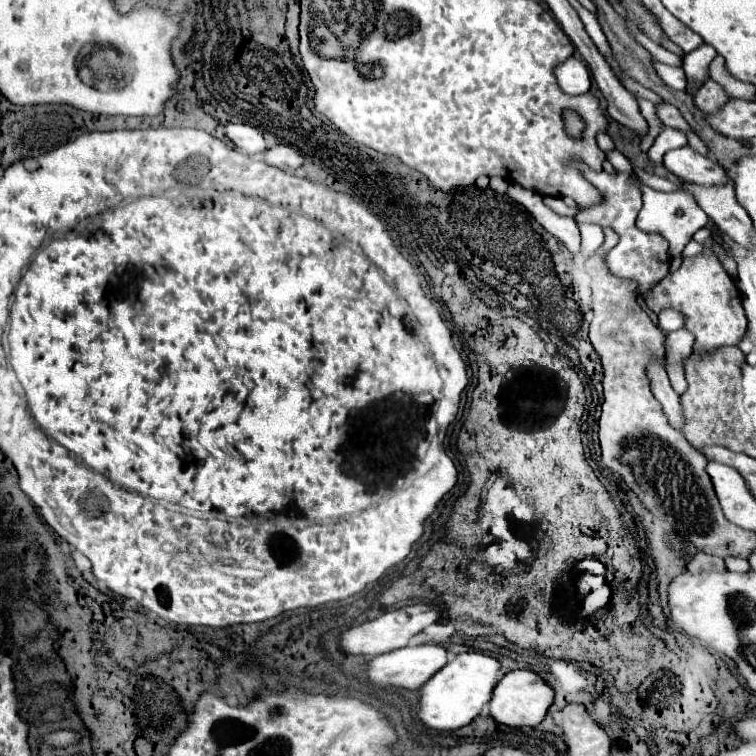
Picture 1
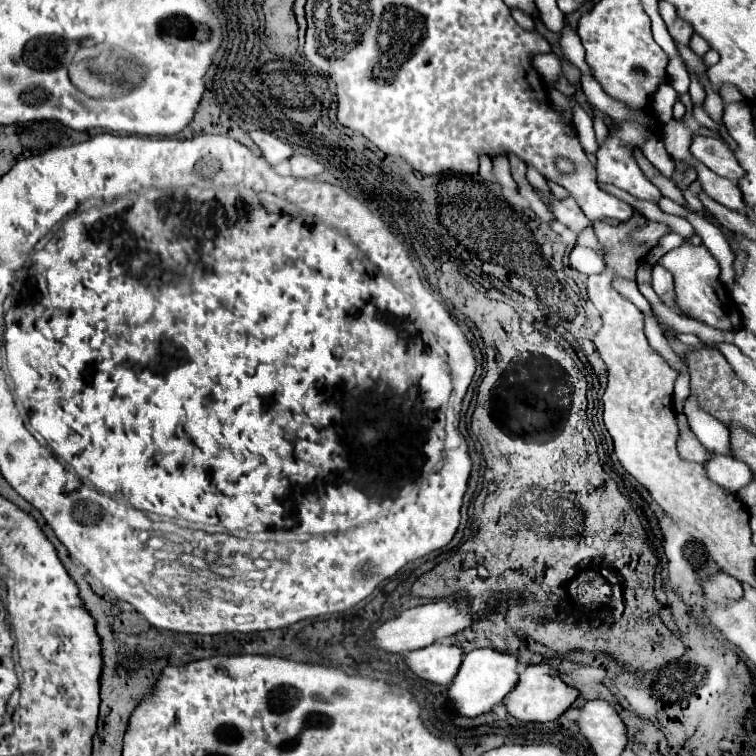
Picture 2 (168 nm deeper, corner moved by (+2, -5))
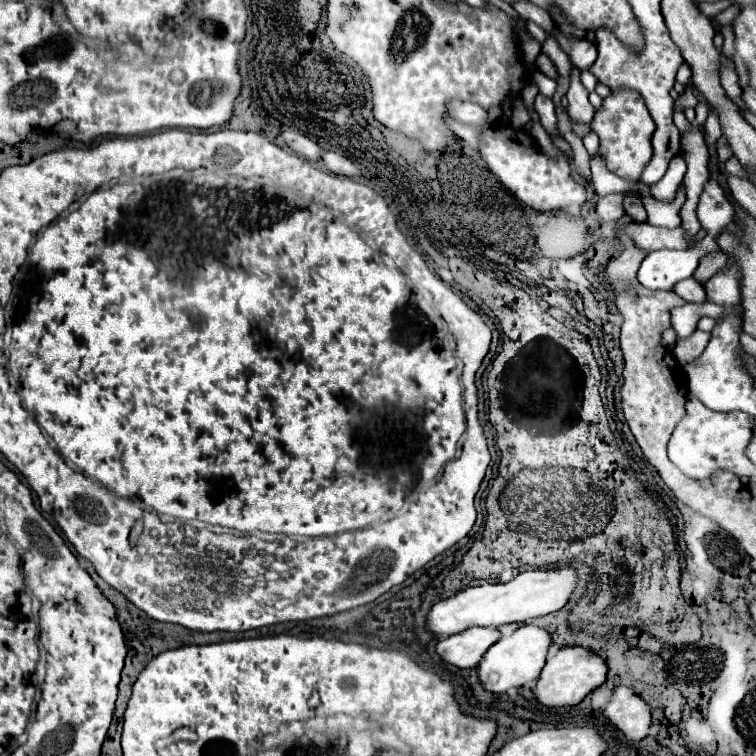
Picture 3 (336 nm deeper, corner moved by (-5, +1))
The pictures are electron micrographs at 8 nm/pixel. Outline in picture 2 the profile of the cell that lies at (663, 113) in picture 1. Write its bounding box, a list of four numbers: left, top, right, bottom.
[691,134,743,180]

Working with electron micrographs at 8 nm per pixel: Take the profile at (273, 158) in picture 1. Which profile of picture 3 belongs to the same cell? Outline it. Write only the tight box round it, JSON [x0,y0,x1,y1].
[322,152,362,176]

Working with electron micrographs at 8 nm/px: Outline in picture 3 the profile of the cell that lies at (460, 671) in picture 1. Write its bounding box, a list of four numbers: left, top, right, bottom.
[478,624,552,692]

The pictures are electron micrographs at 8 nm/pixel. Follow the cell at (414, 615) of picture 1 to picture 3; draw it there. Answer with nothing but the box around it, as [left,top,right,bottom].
[428,568,578,636]

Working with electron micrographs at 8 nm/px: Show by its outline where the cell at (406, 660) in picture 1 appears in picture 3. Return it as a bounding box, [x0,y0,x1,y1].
[436,626,500,668]

